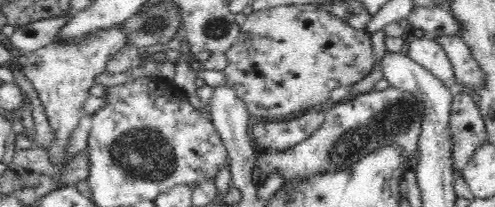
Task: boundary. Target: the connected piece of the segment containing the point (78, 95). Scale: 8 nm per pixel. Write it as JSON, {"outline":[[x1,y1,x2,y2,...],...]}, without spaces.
{"outline":[[116,24,88,34,77,42,58,42,53,39,48,45,20,57,17,66,38,92,50,126,54,128,54,141,48,149,48,155,56,169,62,165,63,170,63,167,70,163,70,160,66,159,69,138,80,118,85,115,82,106,92,97,89,90,96,85,96,77,106,72,108,61,127,44,126,39,128,34,122,30,120,24]]}

